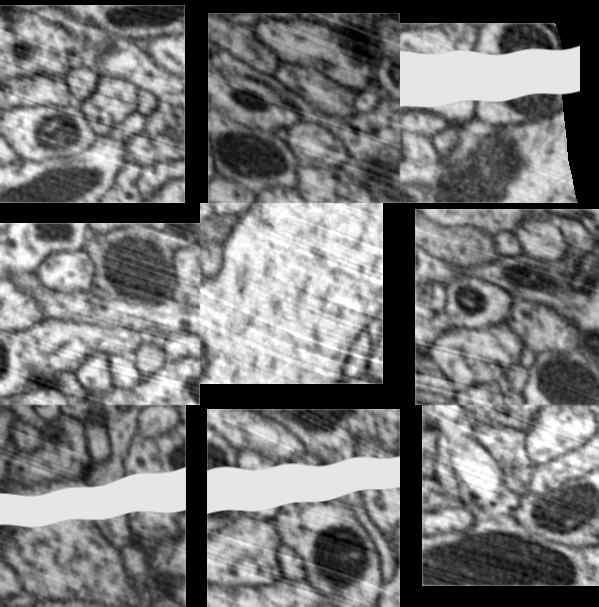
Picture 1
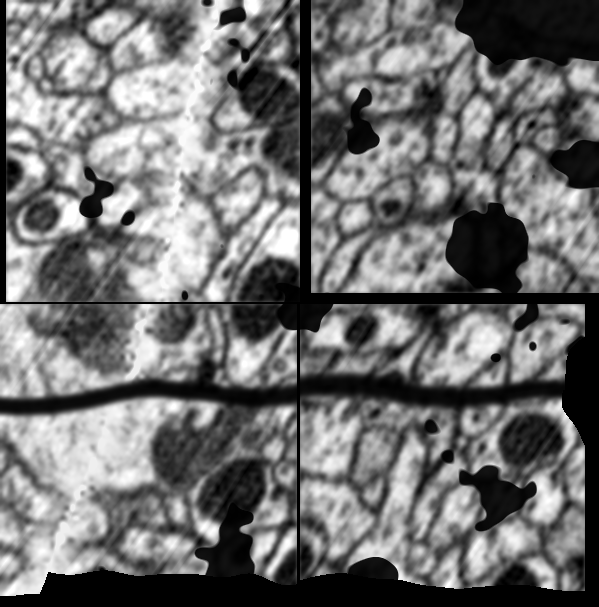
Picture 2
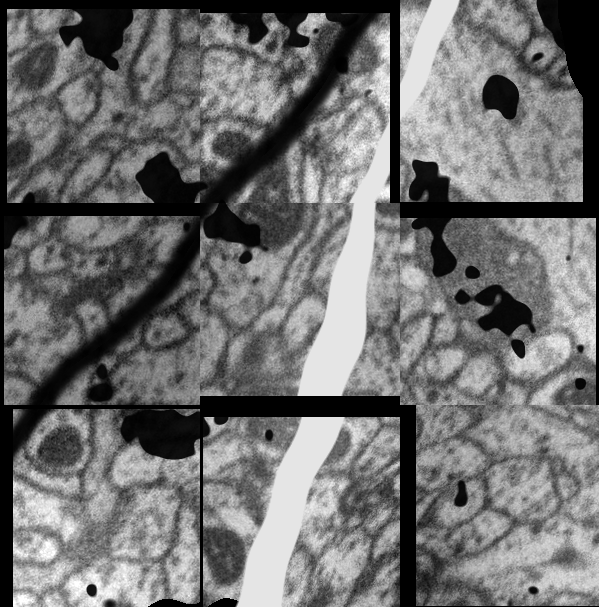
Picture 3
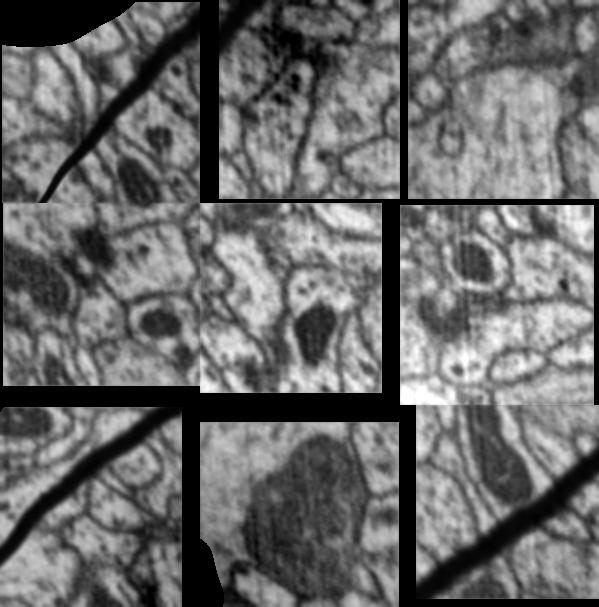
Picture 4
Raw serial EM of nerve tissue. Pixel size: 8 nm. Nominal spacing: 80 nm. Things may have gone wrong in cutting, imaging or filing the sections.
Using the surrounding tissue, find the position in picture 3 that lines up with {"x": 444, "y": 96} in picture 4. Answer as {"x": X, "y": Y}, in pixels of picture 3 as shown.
{"x": 518, "y": 65}

